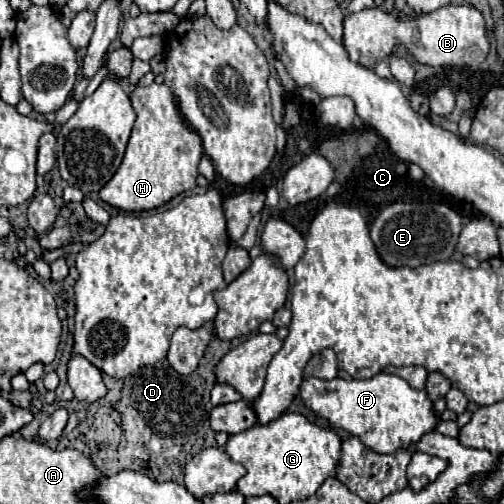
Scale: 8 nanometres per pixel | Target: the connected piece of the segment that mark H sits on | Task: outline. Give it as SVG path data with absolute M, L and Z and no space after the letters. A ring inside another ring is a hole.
M155 82L145 88L137 86L135 92L131 92L131 102L137 112L137 120L133 124L123 162L113 178L99 190L99 198L127 212L143 212L159 208L177 194L197 186L197 166L203 156L203 146L201 138L183 124L169 86Z

